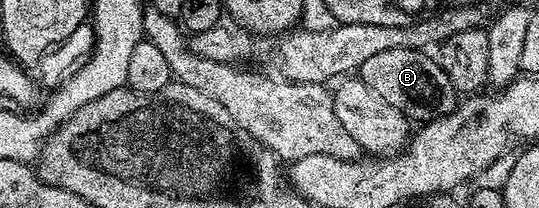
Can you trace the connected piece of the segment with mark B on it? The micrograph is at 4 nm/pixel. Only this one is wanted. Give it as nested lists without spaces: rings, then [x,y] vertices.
[[[390,48],[390,52],[378,52],[370,56],[358,72],[366,88],[374,88],[386,104],[394,104],[413,123],[433,122],[435,118],[454,112],[458,105],[458,95],[450,76],[441,68],[431,53],[410,48]]]

